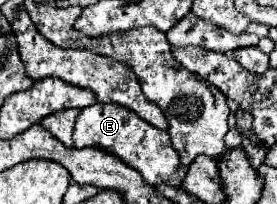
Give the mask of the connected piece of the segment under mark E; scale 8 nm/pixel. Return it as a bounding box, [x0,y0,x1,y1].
[74,104,186,186]

